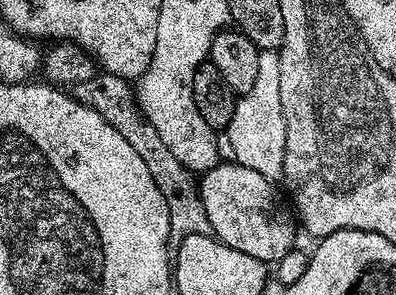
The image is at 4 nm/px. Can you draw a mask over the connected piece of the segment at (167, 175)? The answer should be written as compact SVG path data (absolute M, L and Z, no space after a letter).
M98 71L92 78L84 79L71 86L70 92L78 103L98 111L98 115L102 115L102 119L106 119L106 123L114 127L114 131L118 131L118 135L122 135L122 139L126 139L130 147L134 147L134 152L140 156L142 163L146 163L150 175L154 175L154 183L158 191L162 191L166 199L172 237L179 239L195 233L208 233L206 207L202 207L197 178L188 171L186 166L178 163L174 155L170 155L170 147L162 143L158 131L144 118L144 113L136 103L133 86L119 73Z

